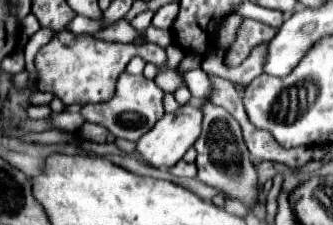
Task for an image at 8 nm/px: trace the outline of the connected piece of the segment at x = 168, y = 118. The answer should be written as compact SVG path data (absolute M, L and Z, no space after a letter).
M187 103L183 105L177 113L165 113L151 131L147 131L139 141L137 141L137 153L141 155L143 163L149 167L173 167L177 161L183 159L187 149L197 141L201 133L201 111L199 107Z

